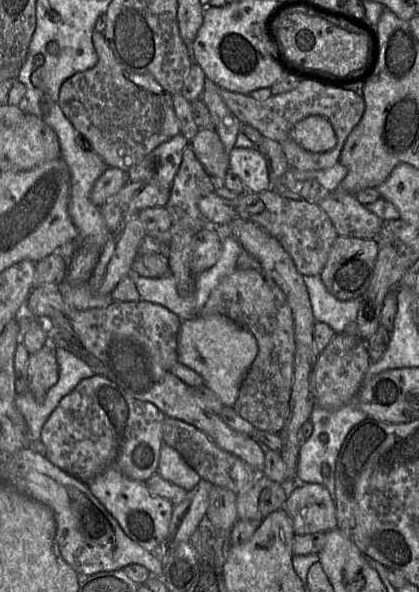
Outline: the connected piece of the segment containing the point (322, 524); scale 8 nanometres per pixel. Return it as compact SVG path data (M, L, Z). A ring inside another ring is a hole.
M298 481L285 503L296 535L327 533L337 528L337 508L323 484Z

